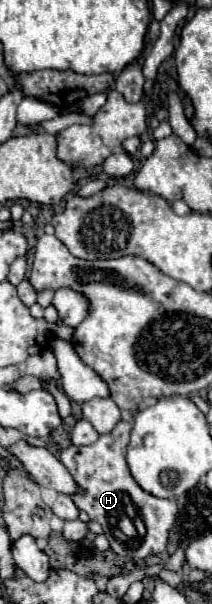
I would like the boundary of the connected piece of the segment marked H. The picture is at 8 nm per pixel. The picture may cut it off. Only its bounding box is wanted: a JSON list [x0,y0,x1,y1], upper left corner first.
[57,421,177,557]

